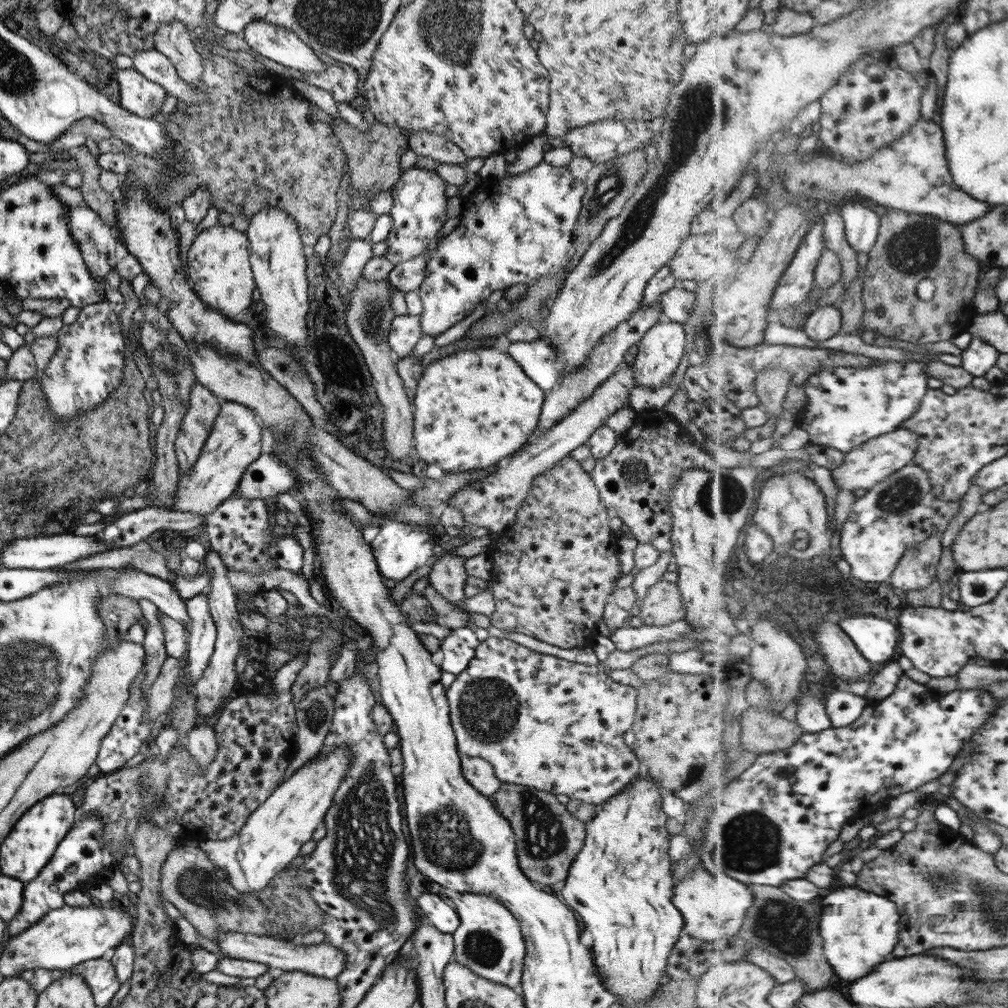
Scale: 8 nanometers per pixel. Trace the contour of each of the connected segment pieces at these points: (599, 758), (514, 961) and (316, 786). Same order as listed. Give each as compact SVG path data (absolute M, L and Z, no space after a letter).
M488 636L477 645L474 656L469 660L467 668L455 675L455 679L445 689L444 695L449 707L448 717L455 737L456 751L460 755L486 760L491 765L497 780L500 780L501 783L523 785L553 795L577 798L581 803L593 804L599 808L605 801L609 801L613 795L617 795L626 786L629 786L634 778L638 776L637 772L639 772L641 764L636 755L632 753L632 750L623 743L623 737L621 737L623 732L630 730L634 721L636 688L614 682L597 665L585 666L585 664L567 662L567 660L561 660L561 658L555 658L555 656L533 652L507 638Z
M459 892L457 898L450 900L455 905L456 909L454 911L458 914L459 921L457 928L450 934L454 944L451 959L485 980L502 984L511 989L515 988L515 986L519 986L525 945L518 922L513 918L513 915L494 898L486 894L479 894L478 892Z
M336 746L328 753L318 754L306 761L291 776L283 779L271 792L271 795L261 803L246 819L237 834L223 840L204 840L198 843L198 848L205 852L214 868L226 874L230 886L241 894L250 894L263 890L266 884L279 872L283 871L293 859L297 859L299 847L311 839L311 832L322 822L323 815L333 802L333 794L340 783L341 777L348 769L350 752L346 746Z

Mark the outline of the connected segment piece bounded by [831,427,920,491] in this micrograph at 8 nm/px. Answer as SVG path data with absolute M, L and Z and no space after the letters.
M900 427L897 431L879 435L862 446L854 448L851 452L847 452L843 464L831 470L831 477L839 490L853 491L863 488L868 491L888 476L913 464L918 450L920 450L920 436L915 431Z

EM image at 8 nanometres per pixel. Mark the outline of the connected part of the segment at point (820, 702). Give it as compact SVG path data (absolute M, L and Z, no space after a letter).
M806 692L797 707L796 722L805 733L820 733L832 727L830 716L823 697L816 692Z

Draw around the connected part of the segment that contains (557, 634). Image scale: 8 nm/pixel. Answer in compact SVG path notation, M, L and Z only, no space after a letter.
M569 455L558 460L553 466L545 469L540 475L533 477L529 490L526 492L525 498L518 506L513 525L507 527L500 538L495 539L488 546L485 554L491 561L490 580L492 583L492 594L494 597L494 610L488 615L490 625L499 630L507 630L507 632L519 632L525 636L531 636L539 642L557 646L557 648L575 648L584 646L585 640L589 640L591 636L598 634L597 623L601 619L604 604L607 597L613 590L613 585L622 575L621 564L617 558L617 544L614 535L609 531L610 512L599 500L598 490L591 480L590 473L581 469L579 462L572 459Z

